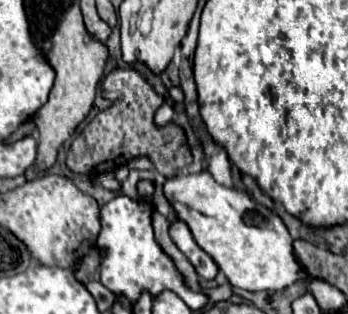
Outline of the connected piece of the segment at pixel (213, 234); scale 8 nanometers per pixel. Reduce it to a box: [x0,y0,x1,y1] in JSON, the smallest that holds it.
[164,172,306,292]

